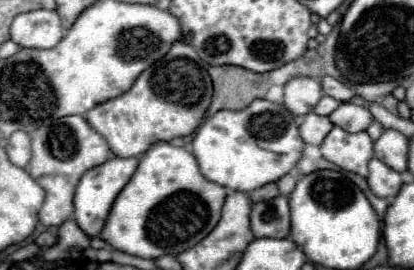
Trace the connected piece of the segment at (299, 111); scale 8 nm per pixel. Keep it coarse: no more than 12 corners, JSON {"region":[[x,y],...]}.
{"region":[[295,77],[283,105],[307,115],[323,97],[319,79]]}

